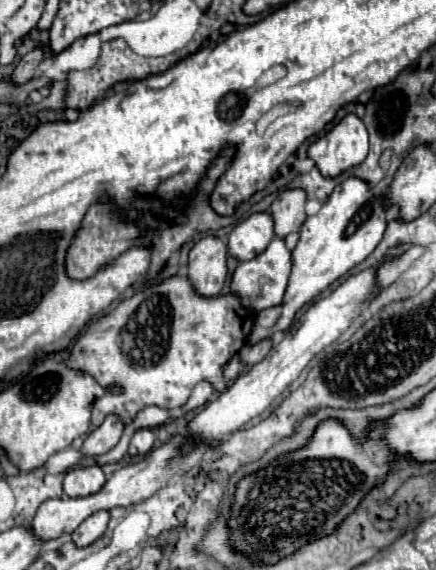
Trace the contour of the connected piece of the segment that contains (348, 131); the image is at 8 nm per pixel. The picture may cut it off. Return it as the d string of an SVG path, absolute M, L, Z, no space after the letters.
M356 114L344 116L326 136L322 136L320 140L316 140L308 148L308 158L314 160L316 168L320 170L320 174L324 178L336 178L344 170L348 170L348 168L364 162L366 154L368 154L368 134L366 134L364 122Z

